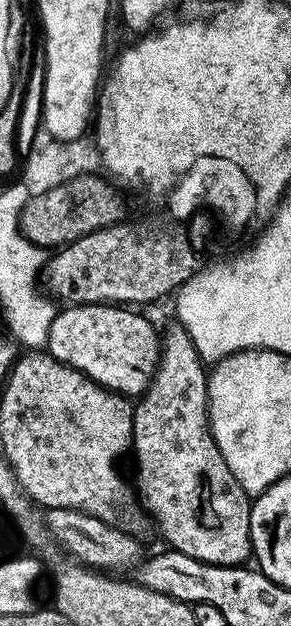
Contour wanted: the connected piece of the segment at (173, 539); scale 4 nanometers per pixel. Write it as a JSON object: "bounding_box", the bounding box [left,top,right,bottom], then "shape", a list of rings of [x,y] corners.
{"bounding_box":[131,324,253,566],"shape":[[[172,324],[160,335],[161,339],[161,358],[157,362],[157,371],[151,380],[149,389],[136,399],[133,408],[133,445],[131,447],[132,457],[137,457],[137,482],[135,490],[147,511],[148,517],[157,525],[157,530],[166,538],[168,545],[174,550],[183,552],[200,562],[210,562],[216,566],[239,566],[250,561],[253,545],[251,544],[251,516],[249,507],[251,505],[250,495],[245,493],[239,480],[227,468],[227,460],[219,452],[219,444],[215,444],[213,429],[209,427],[209,375],[206,363],[202,362],[195,344],[191,342],[191,336],[187,334],[184,327],[180,324]]]}

